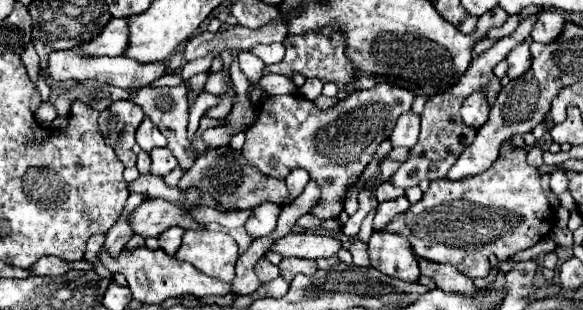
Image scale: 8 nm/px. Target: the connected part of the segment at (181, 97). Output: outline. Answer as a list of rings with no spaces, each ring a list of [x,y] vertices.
[[[144,86],[140,88],[134,98],[134,104],[138,104],[148,116],[150,120],[160,128],[160,132],[168,138],[168,148],[174,152],[174,156],[178,158],[178,166],[186,172],[188,168],[192,168],[194,160],[196,160],[196,152],[188,142],[188,134],[186,134],[186,126],[188,126],[188,96],[186,96],[186,86],[174,86],[174,88],[150,88]]]

